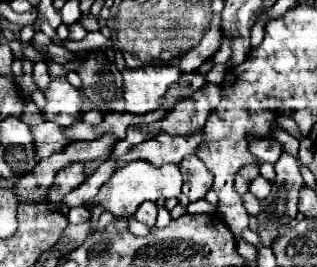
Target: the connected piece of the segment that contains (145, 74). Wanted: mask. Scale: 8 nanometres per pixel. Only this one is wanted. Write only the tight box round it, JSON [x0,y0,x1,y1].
[124,66,182,114]

